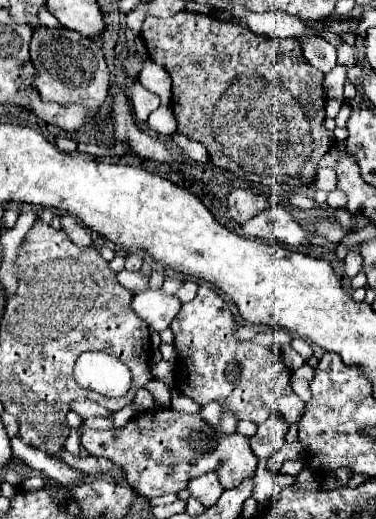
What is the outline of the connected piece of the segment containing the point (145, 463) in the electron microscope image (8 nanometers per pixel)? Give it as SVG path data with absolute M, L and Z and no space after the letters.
M170 407L136 413L122 429L96 431L84 425L80 439L82 447L90 455L110 459L122 467L128 485L144 497L178 493L188 485L192 477L204 475L208 471L218 473L220 485L224 489L232 489L240 485L242 479L252 477L258 463L256 455L250 449L250 437L244 437L240 433L224 435L216 427L202 421L198 413L188 415Z

